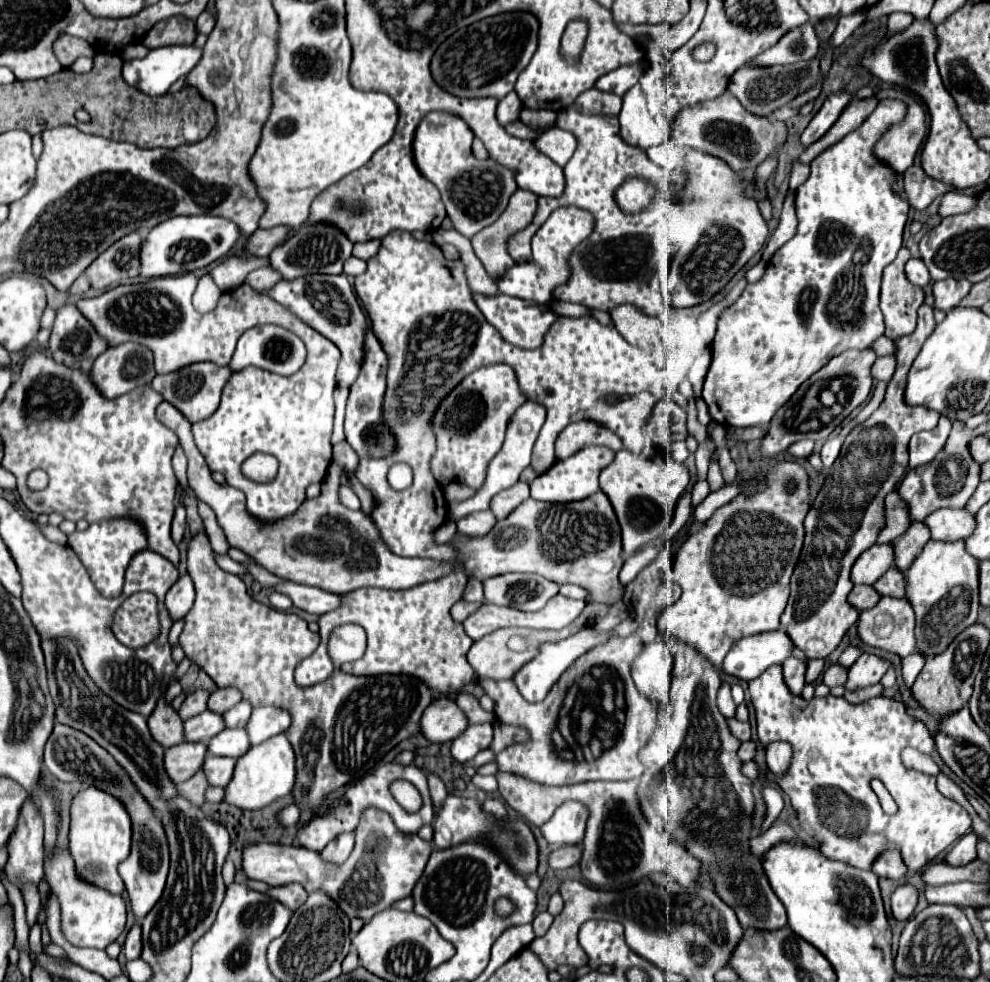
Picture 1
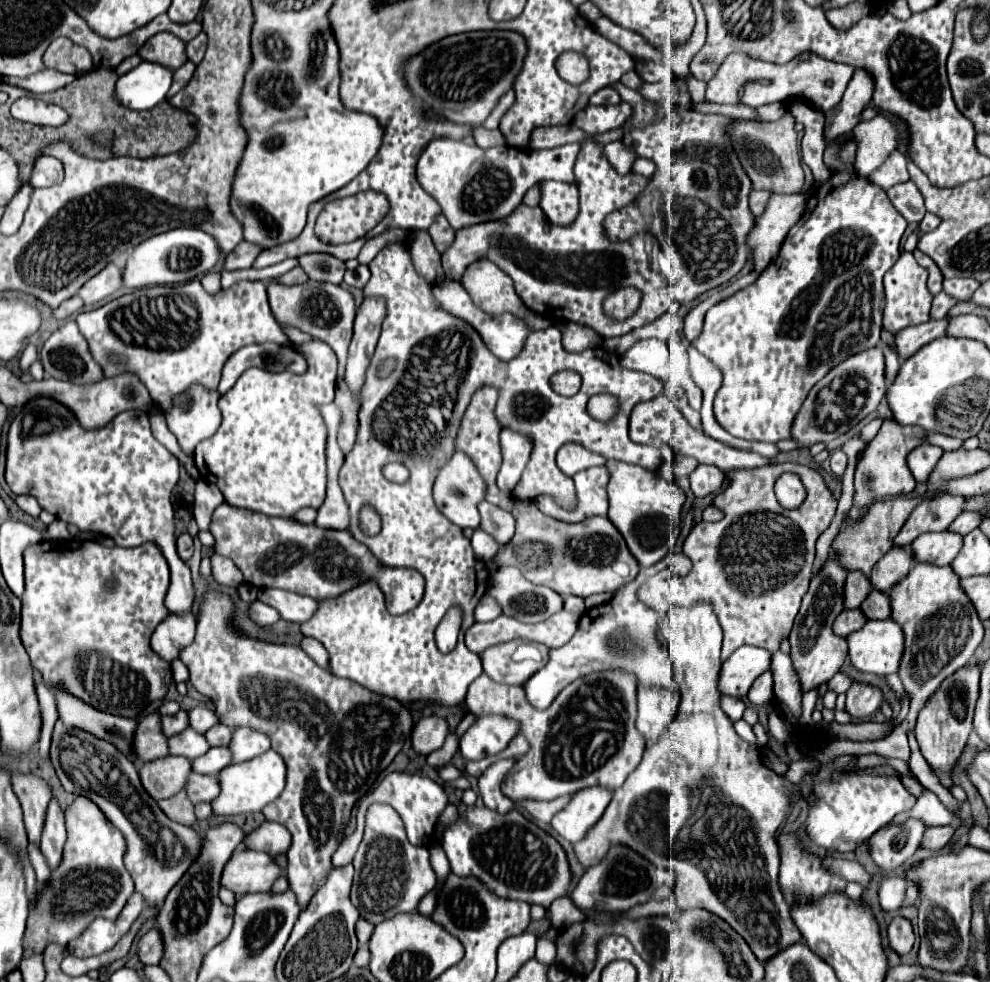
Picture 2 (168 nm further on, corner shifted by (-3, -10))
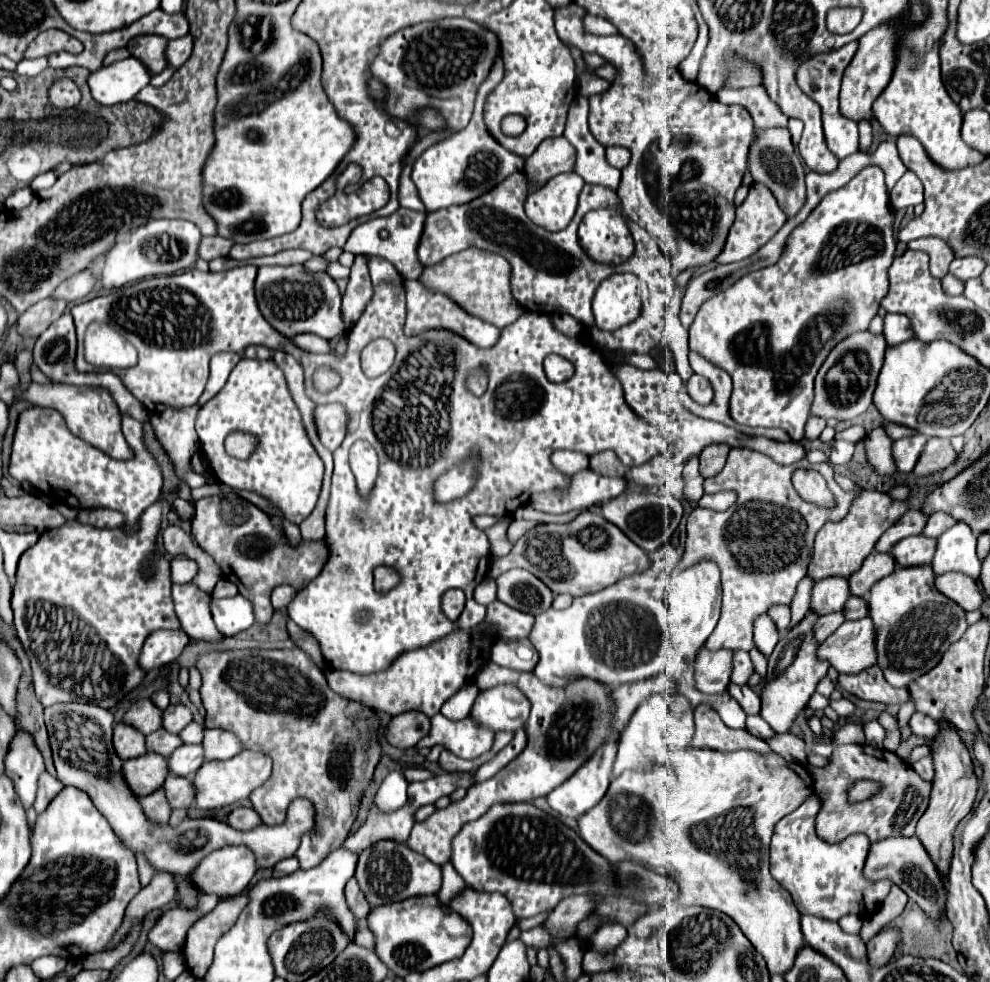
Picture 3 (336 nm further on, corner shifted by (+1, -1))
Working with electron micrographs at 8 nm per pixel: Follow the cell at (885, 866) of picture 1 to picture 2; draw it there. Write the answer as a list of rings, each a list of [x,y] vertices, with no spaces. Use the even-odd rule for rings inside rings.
[[[908,819],[898,827],[884,827],[874,833],[868,843],[872,845],[872,859],[884,871],[892,873],[900,869],[918,849],[924,833],[920,819]]]

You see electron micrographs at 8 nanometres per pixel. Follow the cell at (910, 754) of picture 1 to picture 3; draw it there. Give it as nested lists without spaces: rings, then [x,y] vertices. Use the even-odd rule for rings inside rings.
[[[930,566],[896,568],[890,576],[878,580],[868,598],[868,616],[872,618],[876,630],[876,664],[882,668],[884,678],[900,688],[918,676],[926,674],[936,666],[944,650],[960,640],[968,628],[964,620],[964,610],[954,606],[944,594],[934,588],[934,572]]]

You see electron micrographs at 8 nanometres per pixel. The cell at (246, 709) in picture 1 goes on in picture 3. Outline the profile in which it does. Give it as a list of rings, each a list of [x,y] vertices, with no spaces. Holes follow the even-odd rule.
[[[190,722],[178,736],[184,744],[200,744],[202,738],[204,738],[204,726],[196,724],[196,722]]]

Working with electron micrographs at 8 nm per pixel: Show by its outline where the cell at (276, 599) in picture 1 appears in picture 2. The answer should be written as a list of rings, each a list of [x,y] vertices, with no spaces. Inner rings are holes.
[[[262,601],[252,603],[250,615],[252,615],[254,621],[258,621],[258,625],[274,625],[276,621],[280,621],[280,613],[274,607],[268,607]]]

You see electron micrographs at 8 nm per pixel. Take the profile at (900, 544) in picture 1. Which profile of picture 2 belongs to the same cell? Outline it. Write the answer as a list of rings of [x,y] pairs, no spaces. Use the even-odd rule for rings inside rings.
[[[892,547],[872,569],[872,587],[880,591],[890,591],[904,575],[908,575],[914,563],[910,547]]]

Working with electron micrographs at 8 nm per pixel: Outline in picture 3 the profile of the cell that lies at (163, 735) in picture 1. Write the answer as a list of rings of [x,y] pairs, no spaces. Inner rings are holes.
[[[114,724],[114,750],[120,754],[120,758],[130,760],[146,754],[146,744],[144,744],[144,734],[134,730],[128,724]]]

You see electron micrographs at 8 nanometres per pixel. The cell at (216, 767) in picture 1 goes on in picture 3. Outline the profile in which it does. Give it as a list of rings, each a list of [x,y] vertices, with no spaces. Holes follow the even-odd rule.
[[[168,776],[164,782],[164,792],[168,798],[168,804],[172,808],[190,808],[194,804],[194,786],[188,778],[178,778],[178,776]]]

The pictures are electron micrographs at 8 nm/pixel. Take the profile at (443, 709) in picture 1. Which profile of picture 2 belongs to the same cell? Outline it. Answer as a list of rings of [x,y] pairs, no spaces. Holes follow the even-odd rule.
[[[438,715],[422,717],[414,725],[414,731],[412,731],[412,747],[420,755],[430,755],[444,745],[446,735],[448,735],[448,721],[446,719],[438,717]]]

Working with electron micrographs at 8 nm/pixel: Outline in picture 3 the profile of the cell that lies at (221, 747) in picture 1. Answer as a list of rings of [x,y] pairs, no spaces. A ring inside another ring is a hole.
[[[184,744],[184,746],[176,748],[166,760],[168,760],[168,774],[176,774],[176,776],[182,776],[182,778],[192,778],[204,762],[202,746],[200,744],[196,744],[196,746]]]

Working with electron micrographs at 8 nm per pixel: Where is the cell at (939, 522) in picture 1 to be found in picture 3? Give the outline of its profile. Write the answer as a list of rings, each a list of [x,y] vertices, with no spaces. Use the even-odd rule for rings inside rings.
[[[908,536],[904,540],[900,540],[894,548],[892,548],[892,556],[896,560],[898,566],[908,568],[908,566],[922,566],[922,564],[930,564],[932,556],[936,550],[936,540],[934,538],[926,538],[926,536]]]

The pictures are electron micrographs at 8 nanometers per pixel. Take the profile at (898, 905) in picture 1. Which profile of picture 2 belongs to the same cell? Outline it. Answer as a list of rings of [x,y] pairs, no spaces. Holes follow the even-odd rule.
[[[894,917],[892,923],[888,925],[888,939],[890,939],[890,947],[898,955],[908,953],[912,949],[912,945],[914,945],[912,923],[906,917]]]

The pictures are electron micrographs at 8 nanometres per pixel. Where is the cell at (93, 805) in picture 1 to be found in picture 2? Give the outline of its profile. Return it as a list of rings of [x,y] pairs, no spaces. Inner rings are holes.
[[[76,797],[64,817],[68,829],[64,859],[58,869],[52,871],[48,887],[40,891],[40,899],[30,911],[24,935],[24,955],[28,951],[44,951],[48,943],[68,945],[68,941],[78,937],[96,917],[116,919],[134,893],[134,883],[124,867],[124,837],[108,819],[104,819],[100,807],[90,799]]]

